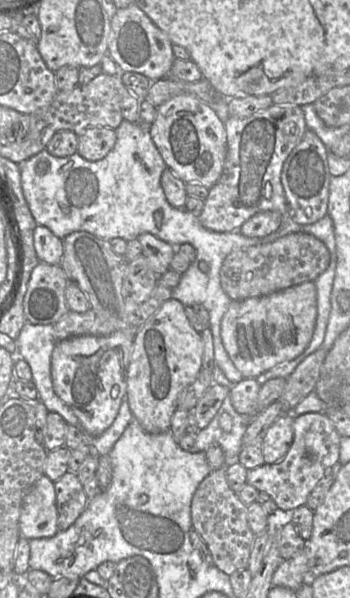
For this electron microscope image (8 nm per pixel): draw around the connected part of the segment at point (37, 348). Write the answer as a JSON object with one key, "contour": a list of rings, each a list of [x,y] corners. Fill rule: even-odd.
{"contour":[[[25,322],[16,341],[18,356],[23,358],[32,371],[39,400],[50,412],[56,412],[77,428],[80,422],[73,411],[55,393],[51,377],[51,358],[56,346],[54,325],[40,325]]]}

